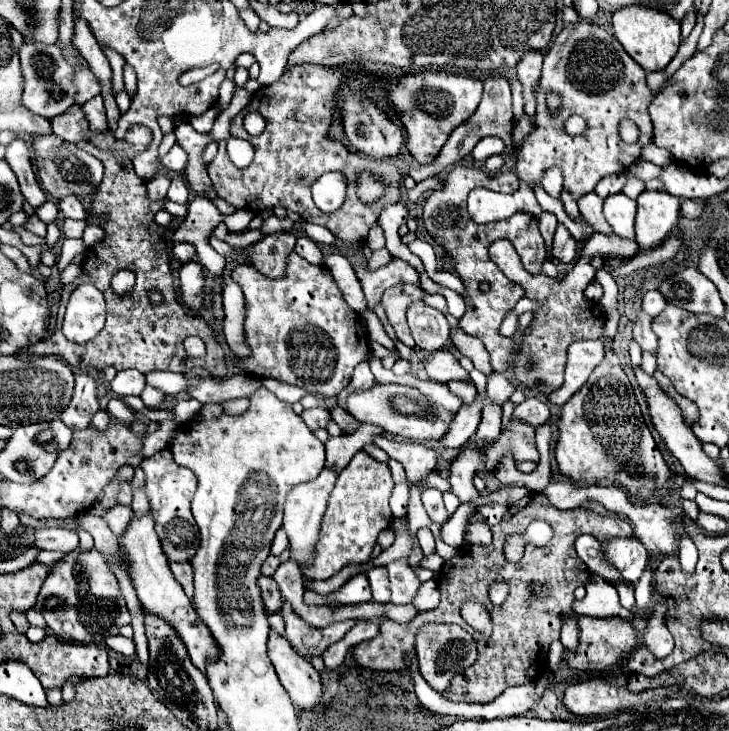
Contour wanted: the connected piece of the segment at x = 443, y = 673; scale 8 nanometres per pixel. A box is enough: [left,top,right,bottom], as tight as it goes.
[416,624,478,694]

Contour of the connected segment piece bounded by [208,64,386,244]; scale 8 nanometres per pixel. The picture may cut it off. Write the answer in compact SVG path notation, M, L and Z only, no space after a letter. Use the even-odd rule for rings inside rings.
M318 64L294 66L294 68L286 68L282 78L278 80L278 88L288 88L288 100L284 94L280 94L280 90L274 90L274 88L266 90L266 86L260 88L252 96L250 104L240 114L236 114L236 118L232 118L232 122L230 122L232 136L252 142L252 146L256 150L252 164L244 170L236 168L230 162L230 158L226 154L226 142L222 140L222 142L218 142L216 158L208 166L208 176L222 200L226 200L230 206L242 208L242 210L264 210L264 208L274 208L274 206L282 204L288 210L294 210L296 214L300 214L306 222L326 226L334 236L338 236L340 240L344 240L348 244L360 242L362 238L368 236L370 224L374 224L378 220L380 210L386 206L386 196L382 196L384 194L382 180L374 178L370 172L362 172L364 164L356 162L358 158L354 154L350 154L348 148L344 148L340 142L336 142L332 136L328 136L332 110L338 102L336 90L342 88L342 84L344 84L342 74L344 74L342 68L326 68L326 66L318 66ZM290 88L294 88L294 96L290 92ZM256 106L258 106L258 112L262 114L262 118L266 120L266 128L262 134L250 136L244 128L244 118L252 110L256 110ZM328 170L338 170L348 180L346 202L334 214L320 212L316 208L316 204L312 202L312 194L310 194L310 188L316 182L316 178L320 178ZM358 172L362 172L360 178L358 178ZM356 184L358 184L358 194L356 194Z

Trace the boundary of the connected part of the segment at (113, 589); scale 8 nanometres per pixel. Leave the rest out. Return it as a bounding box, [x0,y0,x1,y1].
[36,550,130,644]

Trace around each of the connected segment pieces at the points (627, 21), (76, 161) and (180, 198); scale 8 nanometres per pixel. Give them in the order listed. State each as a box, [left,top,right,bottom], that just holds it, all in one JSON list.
[[612,6,680,72],[34,134,102,200],[168,176,190,204]]

